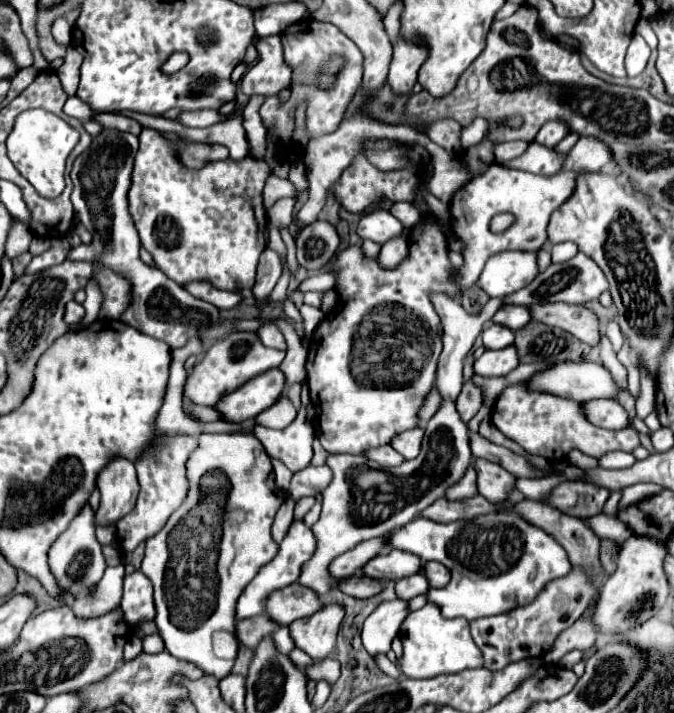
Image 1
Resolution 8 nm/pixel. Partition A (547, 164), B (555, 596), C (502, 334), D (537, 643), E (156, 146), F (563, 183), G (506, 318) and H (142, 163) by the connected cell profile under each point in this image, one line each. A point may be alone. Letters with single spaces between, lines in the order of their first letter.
A
B D
C
E H
F
G

